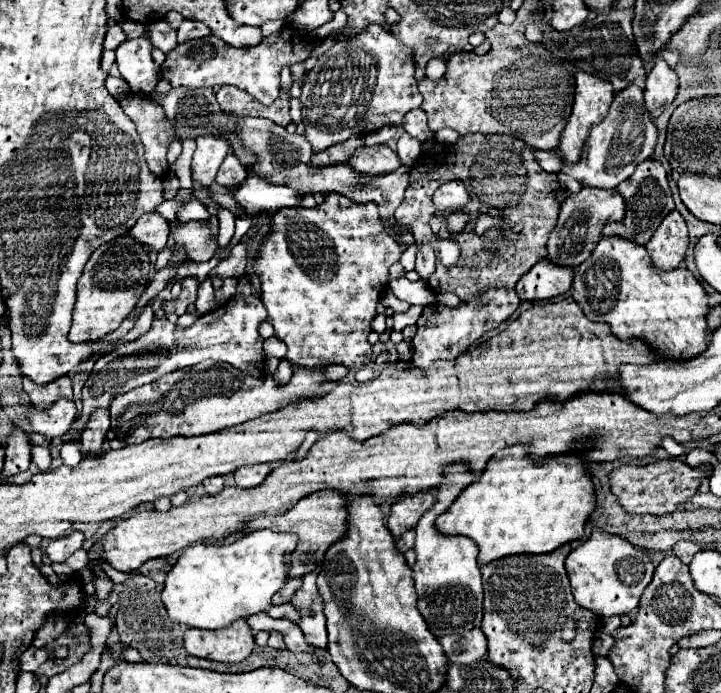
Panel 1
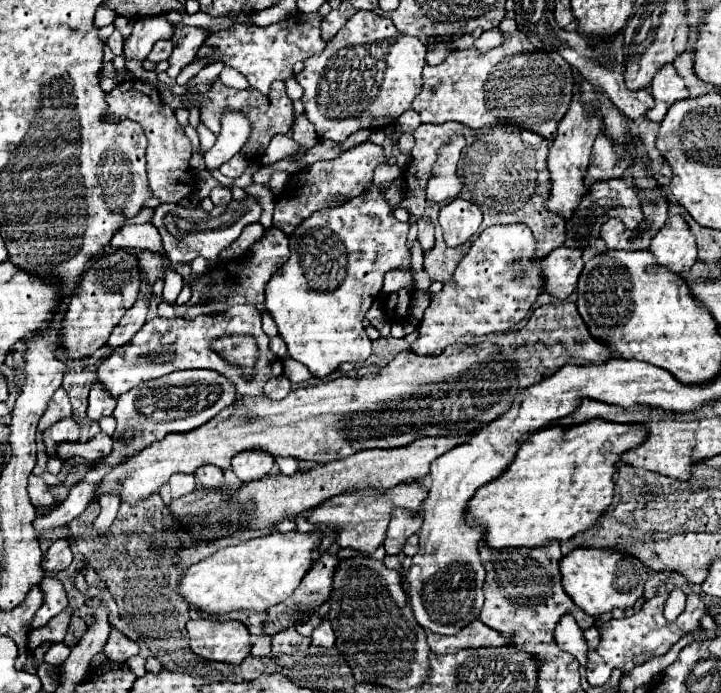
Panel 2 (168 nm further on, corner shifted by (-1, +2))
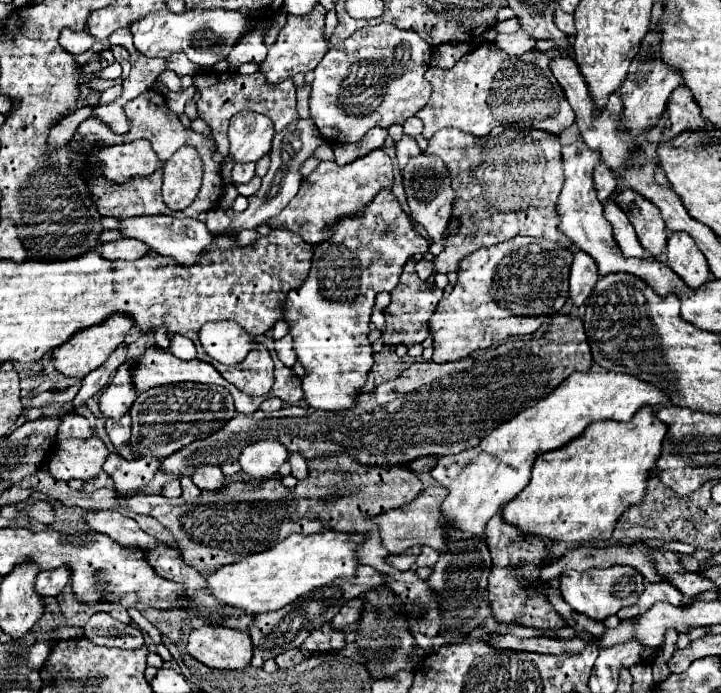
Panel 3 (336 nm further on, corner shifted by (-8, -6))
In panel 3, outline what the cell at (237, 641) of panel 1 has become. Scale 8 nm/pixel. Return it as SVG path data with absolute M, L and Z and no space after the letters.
M196 627L186 649L196 661L212 669L244 669L252 659L250 635L230 627Z

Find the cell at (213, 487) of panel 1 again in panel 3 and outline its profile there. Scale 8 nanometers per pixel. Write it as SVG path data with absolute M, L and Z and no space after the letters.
M200 465L200 469L196 469L196 473L190 479L202 491L220 489L220 487L224 487L224 481L226 481L226 477L222 475L218 465Z

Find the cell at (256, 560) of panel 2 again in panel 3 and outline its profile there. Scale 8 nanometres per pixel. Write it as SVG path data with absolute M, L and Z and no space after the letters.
M326 529L314 535L294 533L264 553L256 553L244 557L238 563L220 567L208 577L208 589L222 605L244 609L250 615L278 611L304 593L328 585L334 579L350 581L356 577L356 547L362 545L364 539L366 535L362 533L342 533L334 529Z

